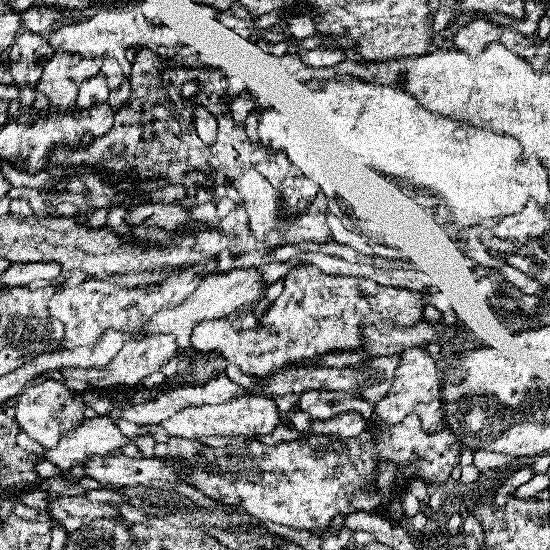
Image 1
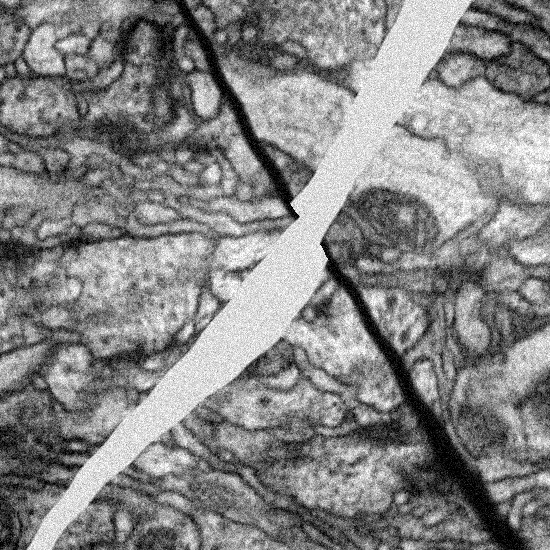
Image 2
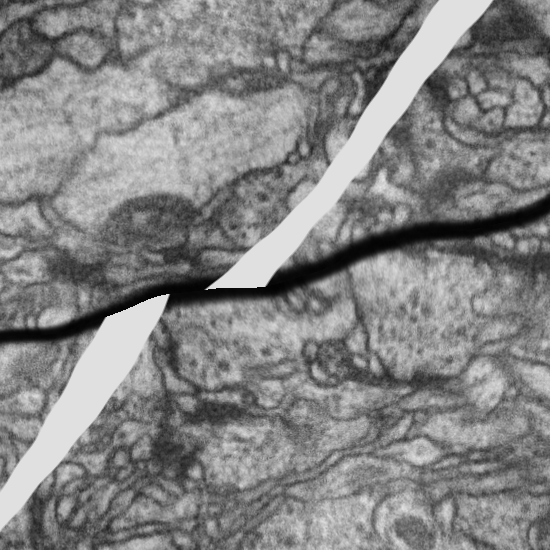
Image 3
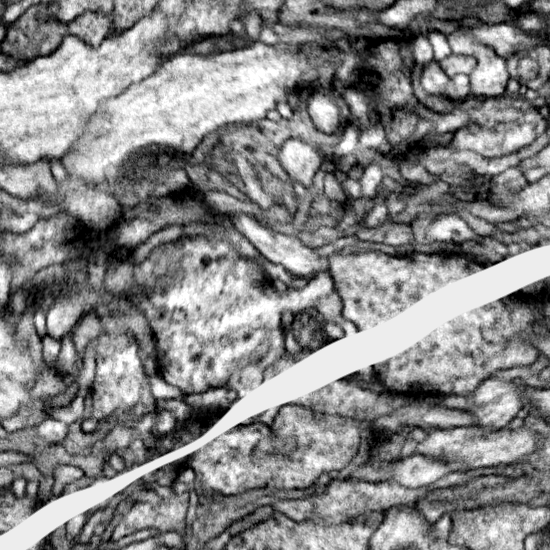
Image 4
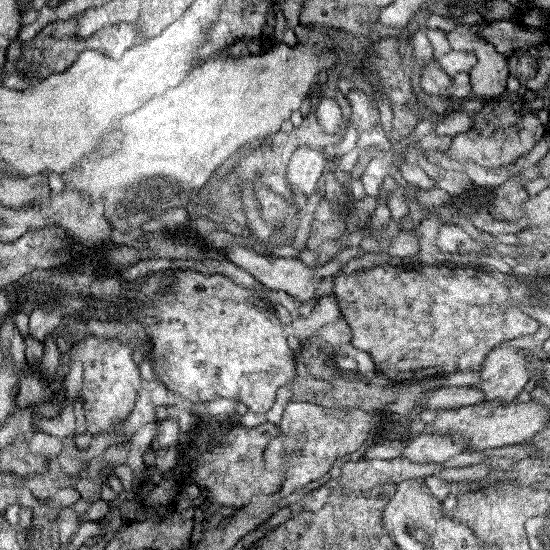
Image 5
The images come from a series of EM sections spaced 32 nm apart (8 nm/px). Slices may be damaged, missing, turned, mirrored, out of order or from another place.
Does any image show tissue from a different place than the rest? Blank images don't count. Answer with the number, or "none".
none

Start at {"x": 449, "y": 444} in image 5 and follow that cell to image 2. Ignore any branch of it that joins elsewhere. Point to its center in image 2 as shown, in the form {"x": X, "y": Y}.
{"x": 157, "y": 461}

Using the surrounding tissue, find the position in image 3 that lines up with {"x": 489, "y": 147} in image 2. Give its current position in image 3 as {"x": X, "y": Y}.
{"x": 49, "y": 140}

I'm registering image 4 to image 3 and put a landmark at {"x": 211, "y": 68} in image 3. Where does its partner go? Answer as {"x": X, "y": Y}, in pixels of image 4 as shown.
{"x": 180, "y": 36}

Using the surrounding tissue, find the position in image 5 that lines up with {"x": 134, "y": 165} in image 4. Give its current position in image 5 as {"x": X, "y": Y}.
{"x": 135, "y": 194}

